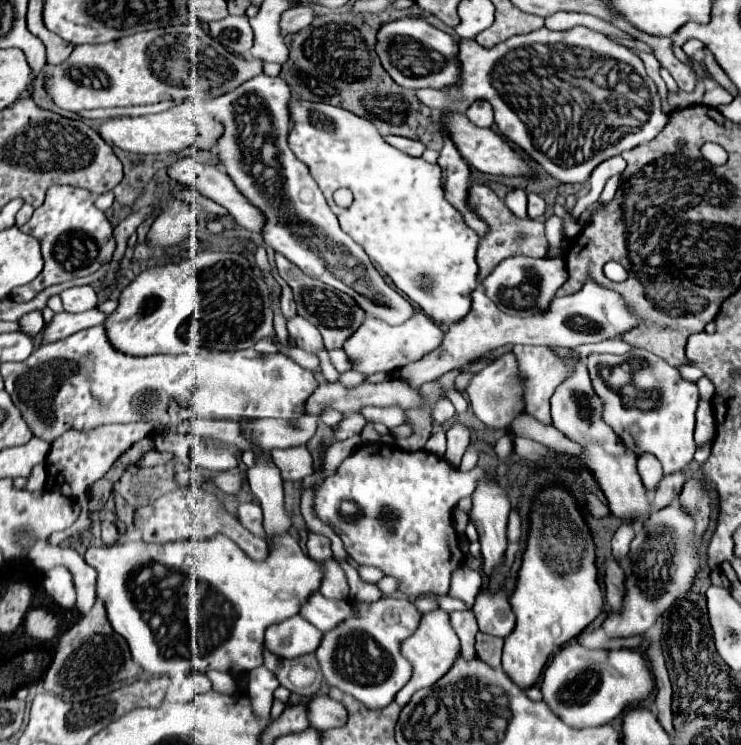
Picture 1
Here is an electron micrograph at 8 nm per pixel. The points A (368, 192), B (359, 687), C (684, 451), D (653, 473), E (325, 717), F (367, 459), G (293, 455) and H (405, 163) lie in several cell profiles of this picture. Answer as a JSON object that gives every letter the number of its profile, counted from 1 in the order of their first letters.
{"A":1,"B":2,"C":3,"D":4,"E":5,"F":6,"G":7,"H":1}

